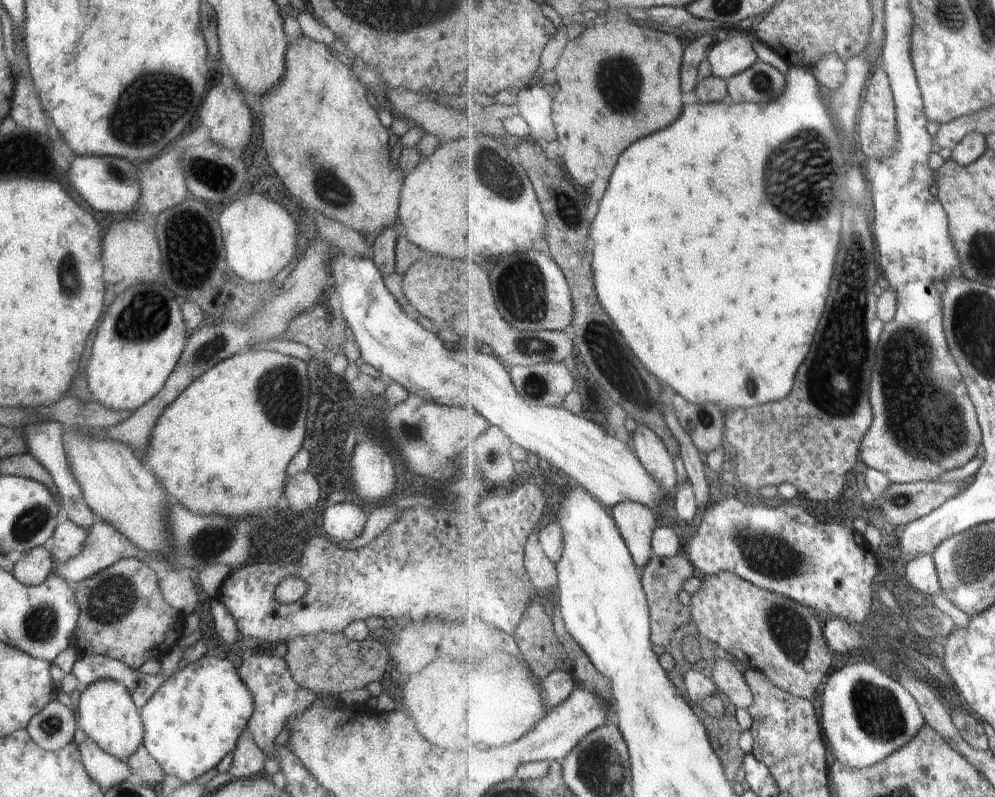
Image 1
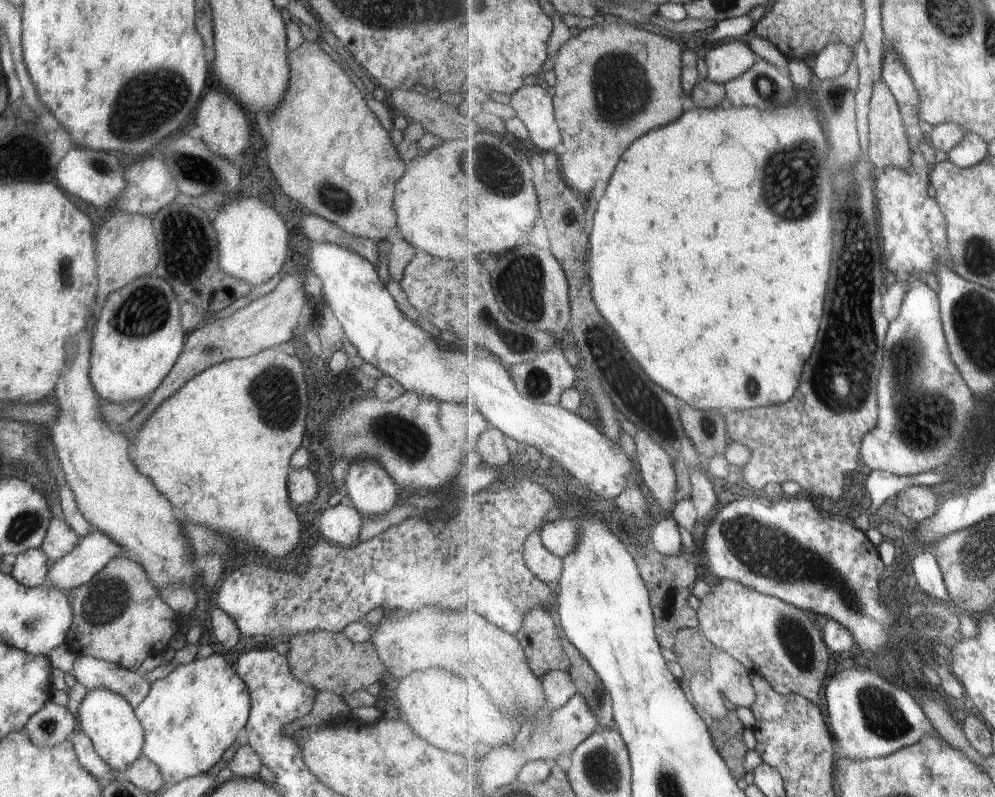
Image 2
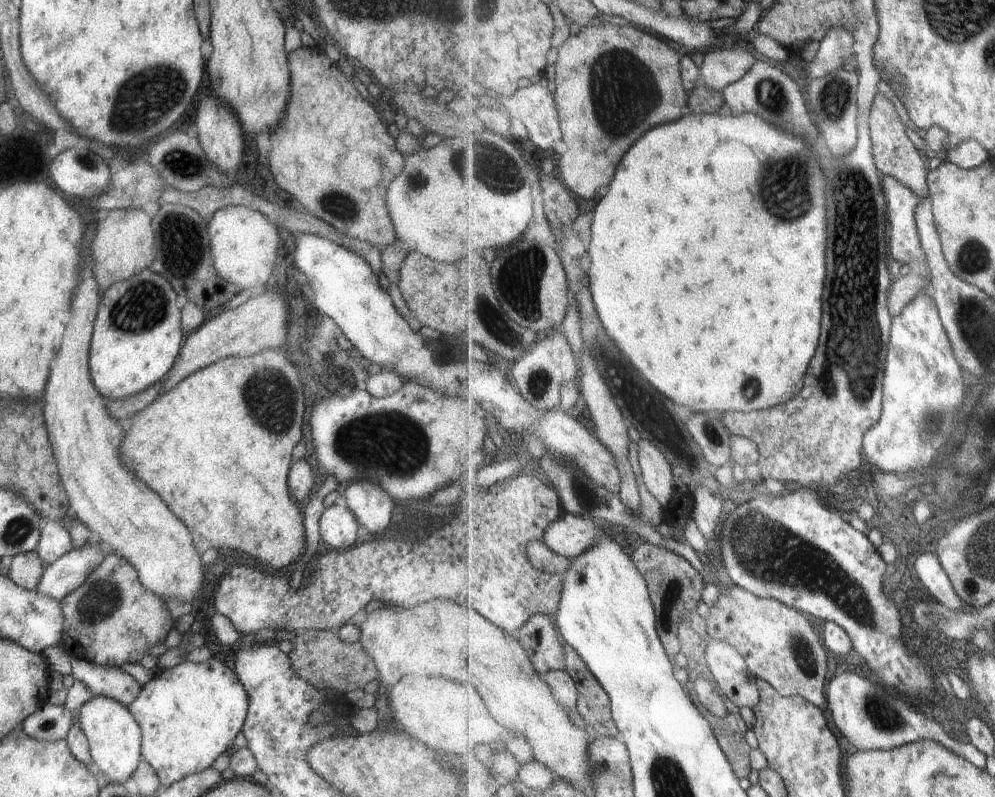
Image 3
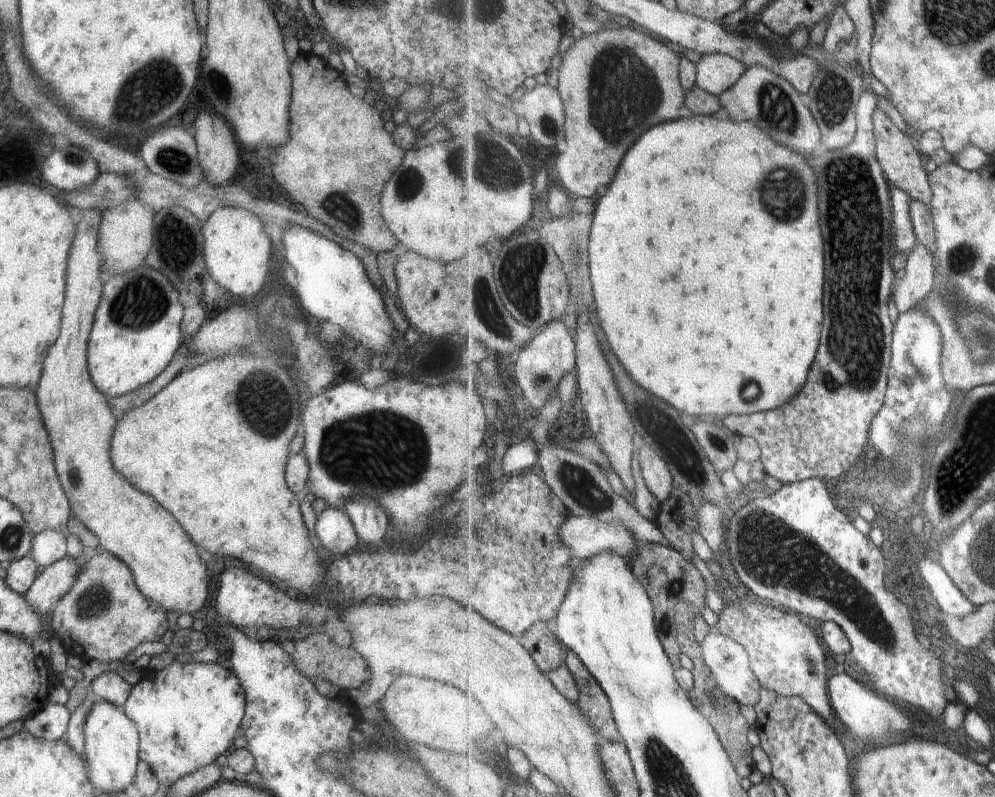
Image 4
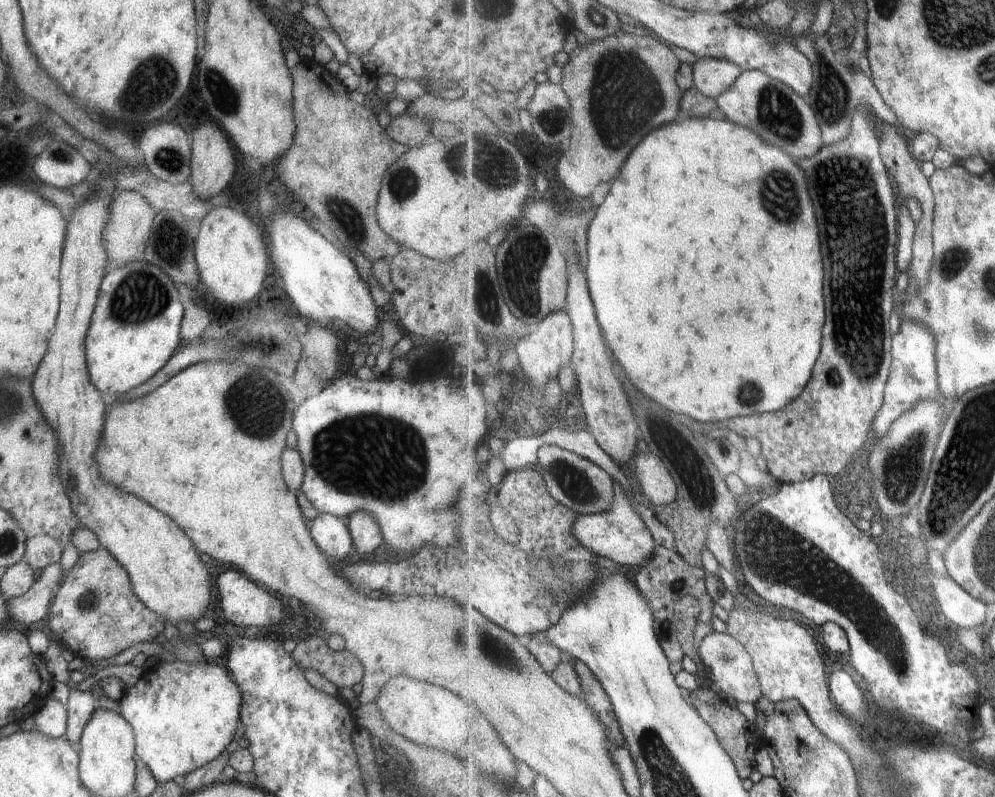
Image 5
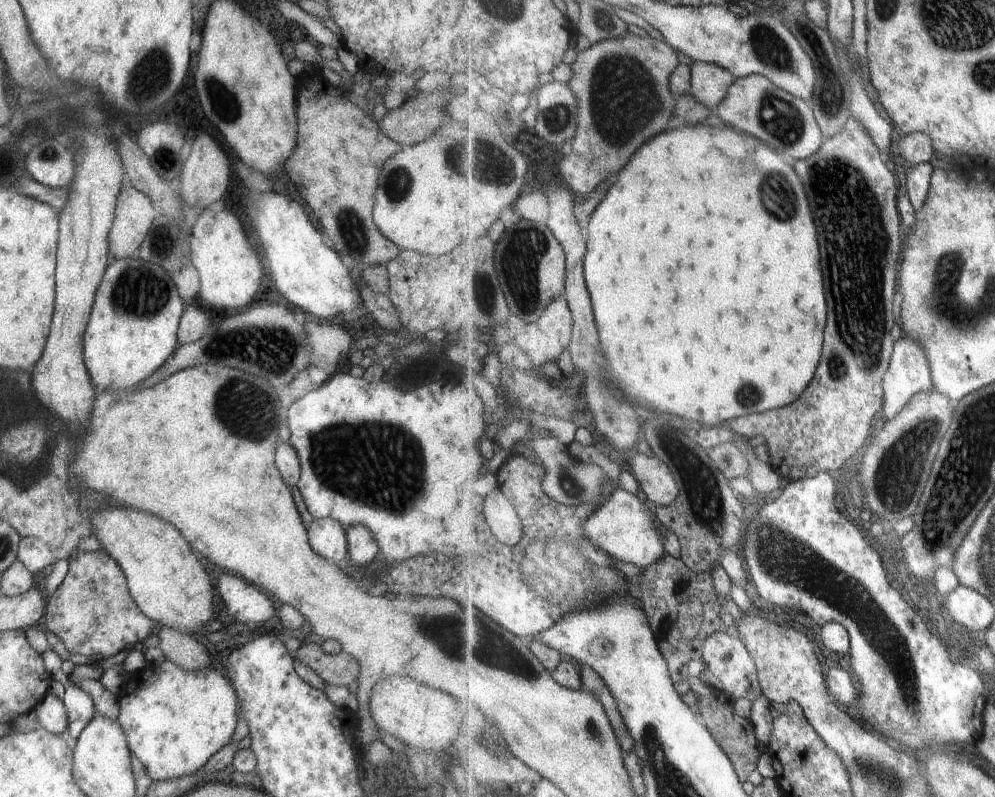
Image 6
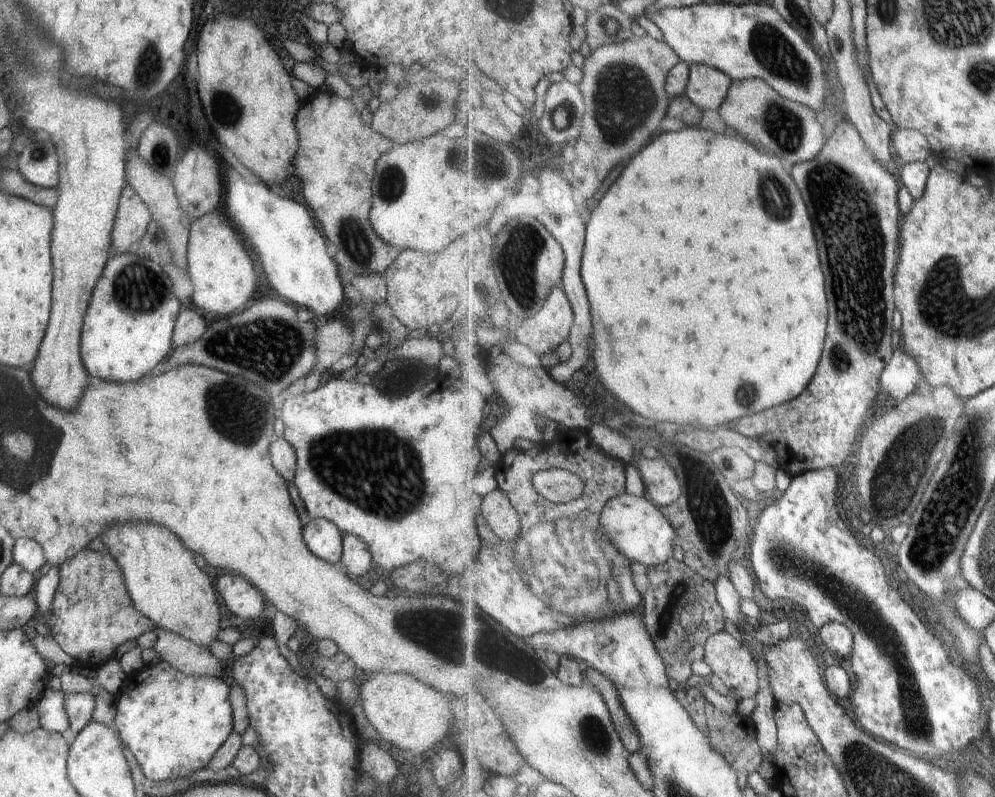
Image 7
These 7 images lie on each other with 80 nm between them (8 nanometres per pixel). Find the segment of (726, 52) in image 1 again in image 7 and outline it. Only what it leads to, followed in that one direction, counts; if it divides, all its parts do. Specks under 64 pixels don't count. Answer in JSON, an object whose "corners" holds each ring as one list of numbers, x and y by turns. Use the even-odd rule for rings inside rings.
{"corners":[[705,64,690,66,686,95,701,110,719,111,727,99,733,81,725,72]]}

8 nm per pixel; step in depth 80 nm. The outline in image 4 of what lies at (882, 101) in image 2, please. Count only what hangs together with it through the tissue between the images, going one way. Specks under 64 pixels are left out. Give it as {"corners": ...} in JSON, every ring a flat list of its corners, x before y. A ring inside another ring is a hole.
{"corners":[[879,107,875,110,874,124,875,137,878,142,878,160,890,185,903,189,914,201,923,202,925,206,929,206,929,210,932,210,933,190,927,170,921,160,923,155,917,150,915,143,899,130,895,122]]}

